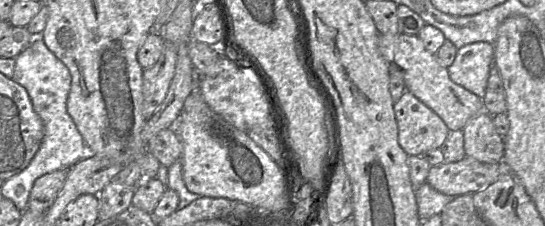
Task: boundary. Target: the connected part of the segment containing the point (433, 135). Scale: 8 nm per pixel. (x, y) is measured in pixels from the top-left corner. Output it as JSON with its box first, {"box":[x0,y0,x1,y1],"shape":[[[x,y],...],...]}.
{"box":[394,90,449,156],"shape":[[[408,90],[394,103],[394,112],[399,145],[409,156],[419,156],[429,150],[438,149],[447,138],[449,128],[444,121]]]}

